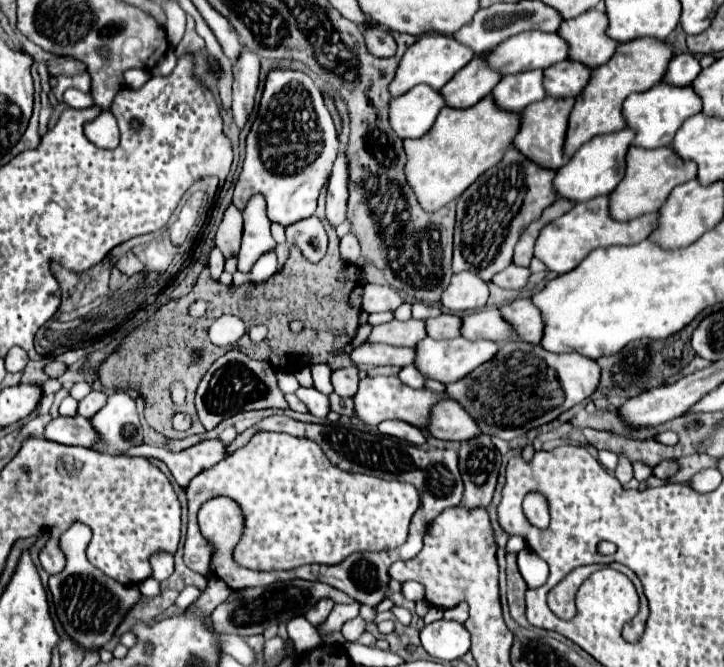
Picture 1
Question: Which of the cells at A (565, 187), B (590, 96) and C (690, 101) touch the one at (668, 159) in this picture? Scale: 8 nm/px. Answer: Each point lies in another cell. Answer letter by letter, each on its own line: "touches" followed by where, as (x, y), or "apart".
A: touches (624, 171)
B: apart
C: touches (650, 148)

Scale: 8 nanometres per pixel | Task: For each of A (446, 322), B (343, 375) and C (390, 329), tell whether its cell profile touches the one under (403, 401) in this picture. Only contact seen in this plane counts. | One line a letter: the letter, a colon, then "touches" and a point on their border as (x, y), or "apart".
A: apart
B: touches (357, 387)
C: apart

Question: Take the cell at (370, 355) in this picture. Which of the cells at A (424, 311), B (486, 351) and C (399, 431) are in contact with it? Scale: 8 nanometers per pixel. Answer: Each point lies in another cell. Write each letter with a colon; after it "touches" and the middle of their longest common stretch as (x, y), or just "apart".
A: apart
B: touches (415, 355)
C: apart

